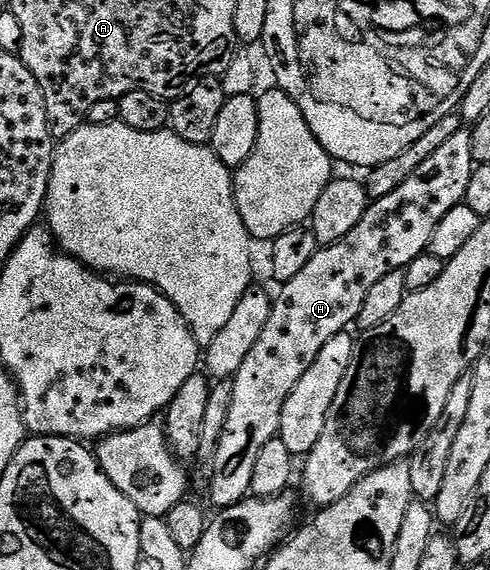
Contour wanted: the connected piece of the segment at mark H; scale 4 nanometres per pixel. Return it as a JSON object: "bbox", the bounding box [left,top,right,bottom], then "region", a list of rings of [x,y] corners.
{"bbox":[212,130,473,509],"region":[[[461,130],[435,154],[430,154],[394,194],[371,201],[362,222],[358,222],[346,238],[321,247],[314,258],[310,258],[310,263],[279,289],[280,297],[275,297],[270,322],[266,322],[258,346],[246,354],[246,362],[242,362],[230,384],[232,401],[228,404],[224,437],[220,440],[224,472],[218,473],[212,484],[217,509],[230,508],[249,495],[258,453],[266,442],[277,439],[282,406],[286,406],[290,390],[294,390],[302,374],[314,366],[314,358],[318,358],[322,346],[356,324],[371,288],[381,278],[386,278],[386,274],[407,268],[414,258],[427,252],[438,222],[442,222],[442,217],[454,210],[454,206],[464,203],[473,167],[470,131]]]}

